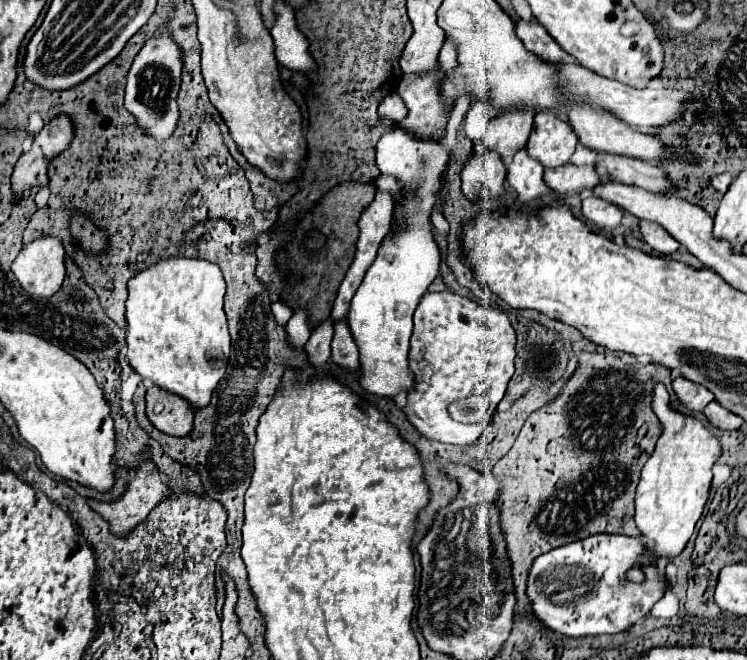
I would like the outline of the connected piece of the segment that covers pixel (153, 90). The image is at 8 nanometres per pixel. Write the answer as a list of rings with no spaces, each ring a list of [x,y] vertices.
[[[159,29],[159,33],[145,43],[145,47],[139,51],[131,65],[125,87],[125,107],[129,113],[137,117],[137,123],[151,137],[163,141],[171,137],[179,121],[179,109],[175,101],[179,87],[181,87],[181,49],[179,45],[175,45],[167,29]]]

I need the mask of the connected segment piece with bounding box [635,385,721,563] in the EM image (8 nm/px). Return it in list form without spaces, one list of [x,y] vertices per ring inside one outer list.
[[[655,385],[653,411],[663,425],[663,433],[641,471],[641,481],[635,495],[635,523],[643,537],[653,543],[651,553],[665,563],[683,551],[695,531],[695,523],[701,517],[709,497],[713,479],[711,467],[721,457],[721,443],[703,425],[703,421],[671,409],[669,393],[663,385]]]

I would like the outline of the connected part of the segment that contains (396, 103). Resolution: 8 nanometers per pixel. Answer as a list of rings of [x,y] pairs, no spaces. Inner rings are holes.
[[[395,93],[389,95],[387,99],[383,99],[383,103],[381,103],[381,115],[387,117],[387,119],[391,119],[395,125],[403,119],[403,115],[407,115],[405,111],[407,109],[403,109],[403,101],[397,99]]]

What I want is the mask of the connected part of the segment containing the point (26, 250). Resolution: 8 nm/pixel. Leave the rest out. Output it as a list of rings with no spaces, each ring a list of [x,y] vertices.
[[[49,235],[23,245],[11,269],[27,293],[37,297],[51,297],[59,291],[65,277],[63,259],[63,243]]]

